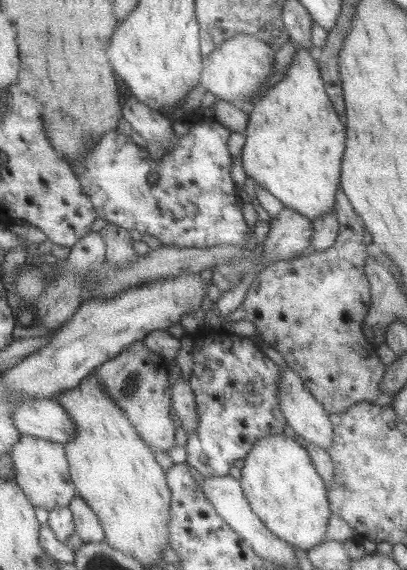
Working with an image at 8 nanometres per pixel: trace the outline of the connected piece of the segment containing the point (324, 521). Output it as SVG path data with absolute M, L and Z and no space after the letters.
M266 436L252 449L252 454L248 455L243 470L245 476L243 484L247 498L251 501L255 512L276 535L296 548L306 551L311 551L327 540L335 513L331 506L329 488L308 447L304 448L298 440L290 436Z

